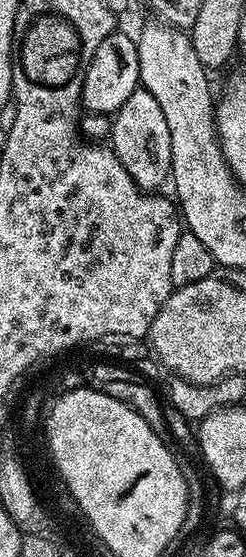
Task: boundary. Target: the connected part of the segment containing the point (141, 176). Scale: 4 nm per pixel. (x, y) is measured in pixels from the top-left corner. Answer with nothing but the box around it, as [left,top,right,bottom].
[110,88,171,192]

